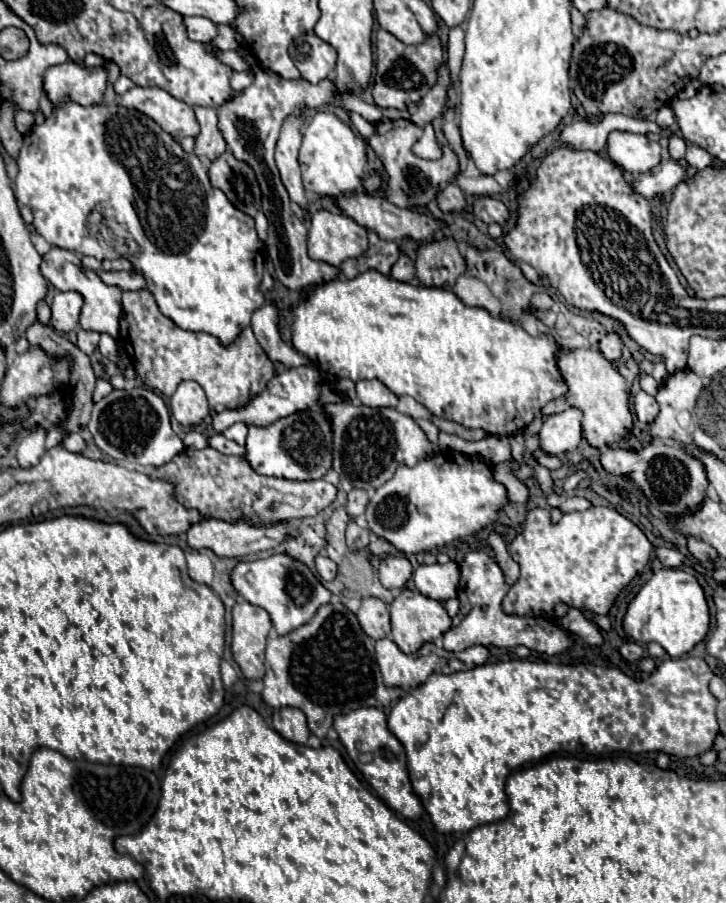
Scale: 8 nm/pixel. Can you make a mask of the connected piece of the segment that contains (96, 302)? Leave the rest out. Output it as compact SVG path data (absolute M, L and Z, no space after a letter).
M50 247L46 255L42 255L40 263L42 275L60 291L78 291L84 297L84 307L80 313L79 323L83 329L88 331L98 331L98 333L108 333L112 337L118 337L118 319L122 313L122 289L116 285L106 285L98 273L86 271L82 267L80 255L60 249L60 247Z

